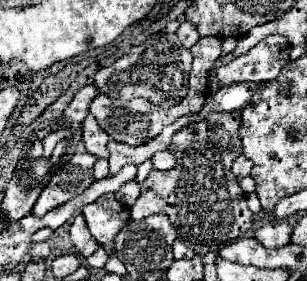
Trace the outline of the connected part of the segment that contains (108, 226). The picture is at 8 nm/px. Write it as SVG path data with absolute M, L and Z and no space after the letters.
M104 194L98 198L98 202L84 206L82 214L86 218L90 234L110 254L114 250L114 236L130 220L128 206L122 206L122 202L114 198L114 194Z

